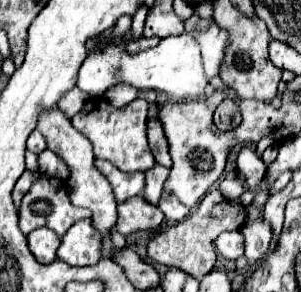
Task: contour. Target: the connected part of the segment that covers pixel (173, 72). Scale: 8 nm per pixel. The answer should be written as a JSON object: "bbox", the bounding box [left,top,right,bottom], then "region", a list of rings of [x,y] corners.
{"bbox":[79,25,227,99],"region":[[[219,25],[203,33],[185,31],[175,37],[165,37],[157,47],[139,53],[127,53],[119,45],[105,45],[101,53],[91,53],[79,69],[79,89],[91,97],[105,95],[111,87],[125,83],[135,89],[157,89],[171,95],[171,99],[199,99],[205,97],[205,85],[219,73],[223,53],[227,47],[227,33]]]}

